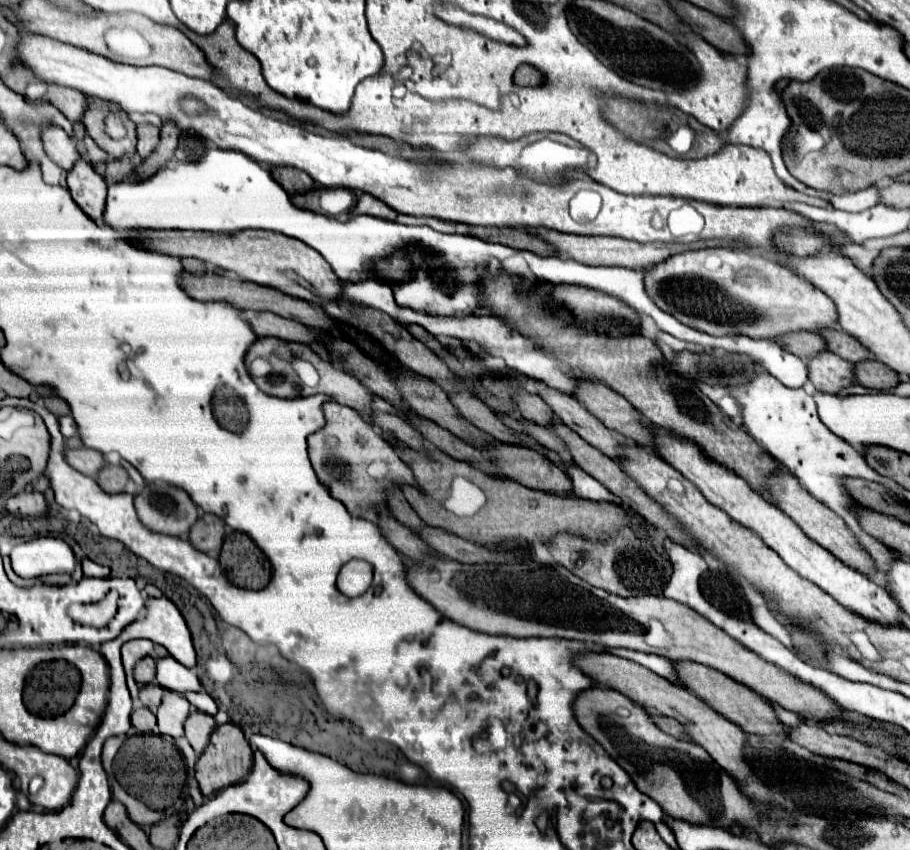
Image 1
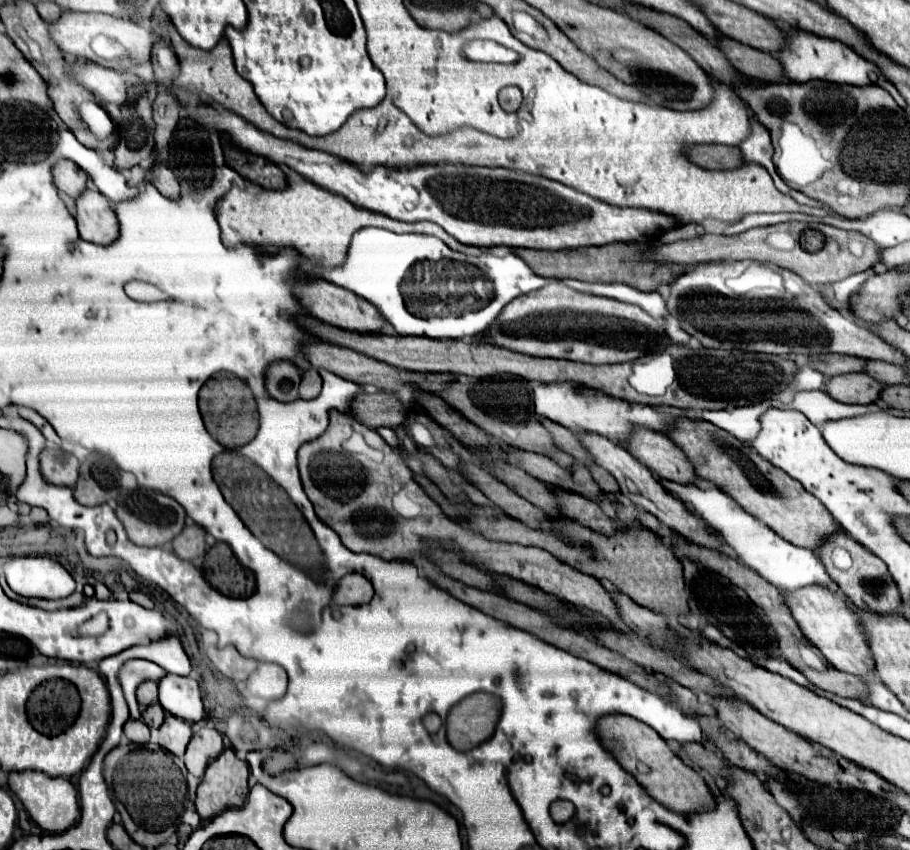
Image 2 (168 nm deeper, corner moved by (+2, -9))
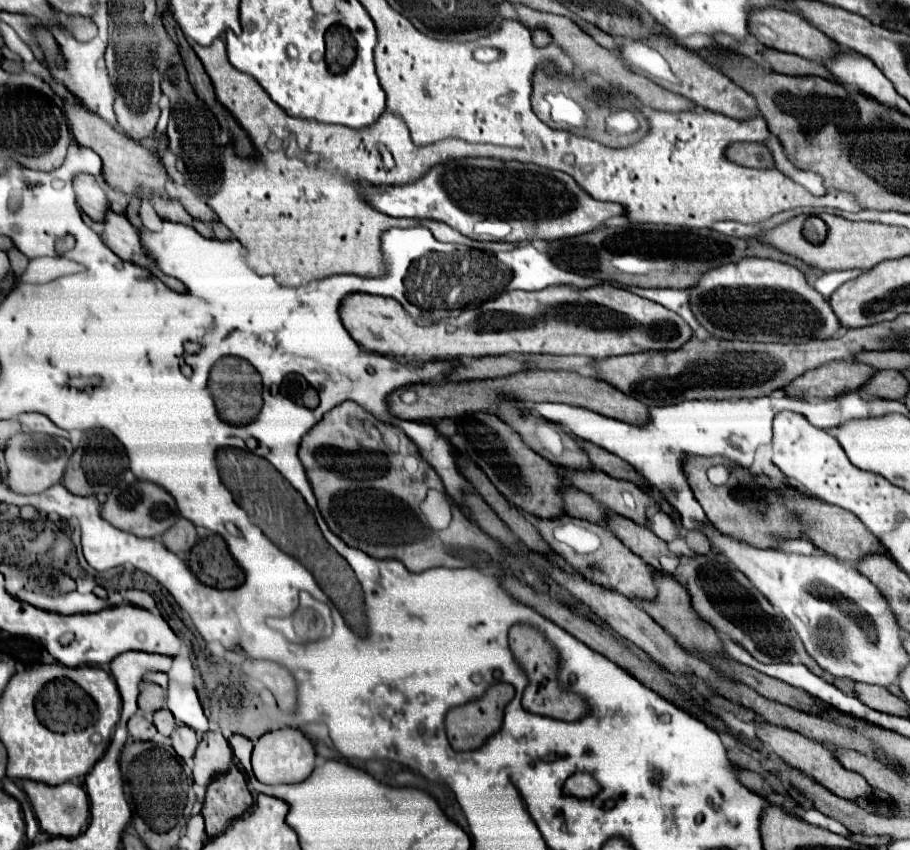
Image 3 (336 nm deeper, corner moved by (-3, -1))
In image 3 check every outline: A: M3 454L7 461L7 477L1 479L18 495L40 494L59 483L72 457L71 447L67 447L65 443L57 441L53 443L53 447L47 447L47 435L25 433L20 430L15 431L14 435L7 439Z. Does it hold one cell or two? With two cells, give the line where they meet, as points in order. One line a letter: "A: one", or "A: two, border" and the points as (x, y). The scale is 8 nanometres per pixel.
A: one

